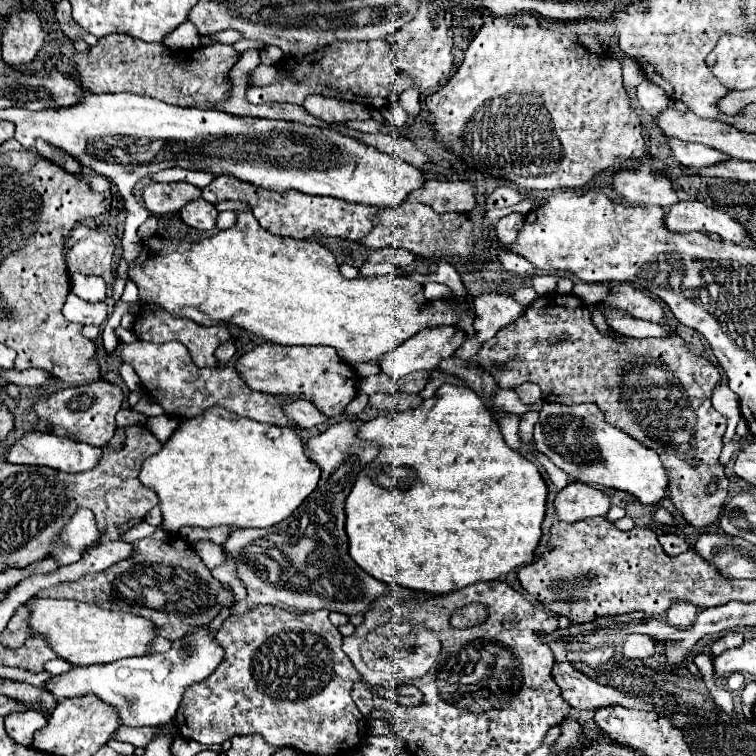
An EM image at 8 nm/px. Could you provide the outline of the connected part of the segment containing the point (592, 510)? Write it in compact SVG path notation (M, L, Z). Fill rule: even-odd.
M583 482L569 484L555 498L557 518L569 524L577 520L585 520L585 518L607 516L609 508L611 508L609 496Z

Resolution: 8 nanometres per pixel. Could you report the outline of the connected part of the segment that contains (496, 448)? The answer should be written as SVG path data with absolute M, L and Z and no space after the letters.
M443 384L433 398L423 400L417 408L405 410L405 412L387 412L379 415L369 422L365 422L359 428L359 438L371 440L379 444L383 450L381 454L357 476L355 486L345 502L347 512L347 536L349 536L349 554L351 558L373 578L397 588L409 588L417 592L429 592L429 594L449 594L455 590L461 590L469 584L475 584L479 580L505 580L505 576L529 562L535 560L535 550L541 540L541 524L547 510L547 482L543 480L539 468L535 462L523 458L521 454L507 448L503 442L503 436L499 432L497 422L493 420L491 412L483 406L479 396L469 390L467 386L453 386Z

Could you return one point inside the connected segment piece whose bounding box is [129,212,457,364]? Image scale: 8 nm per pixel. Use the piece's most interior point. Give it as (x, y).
(290, 292)

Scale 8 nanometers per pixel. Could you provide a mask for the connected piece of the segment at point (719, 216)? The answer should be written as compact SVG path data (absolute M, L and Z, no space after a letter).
M687 200L673 204L669 210L665 210L665 226L669 232L717 232L723 240L741 244L741 246L753 246L753 242L747 236L747 230L735 222L729 214L719 212L715 208L705 206L699 200Z

